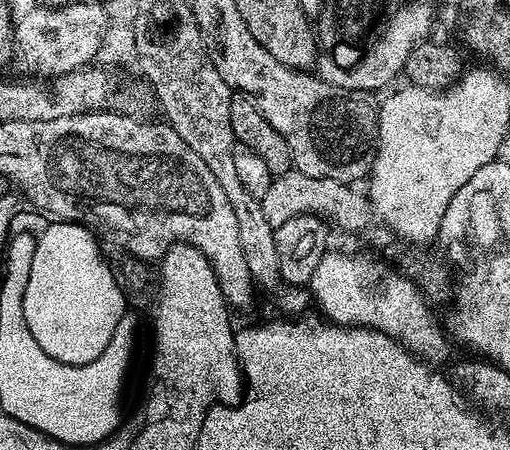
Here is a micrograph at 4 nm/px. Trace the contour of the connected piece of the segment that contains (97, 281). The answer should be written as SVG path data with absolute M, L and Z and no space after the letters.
M53 221L48 223L46 230L37 237L38 242L36 246L36 253L32 258L32 267L28 276L28 285L24 292L24 318L27 321L28 328L31 329L32 338L36 340L36 344L47 352L48 356L51 356L54 360L60 360L61 363L68 364L69 366L83 366L84 364L91 363L92 360L96 360L97 356L100 356L101 352L104 352L104 348L108 346L108 341L114 338L116 325L119 324L123 315L128 308L128 300L122 293L121 288L116 284L115 277L112 276L110 263L100 250L101 243L97 238L97 235L90 230L89 227L83 226L81 223L73 222L60 222Z

